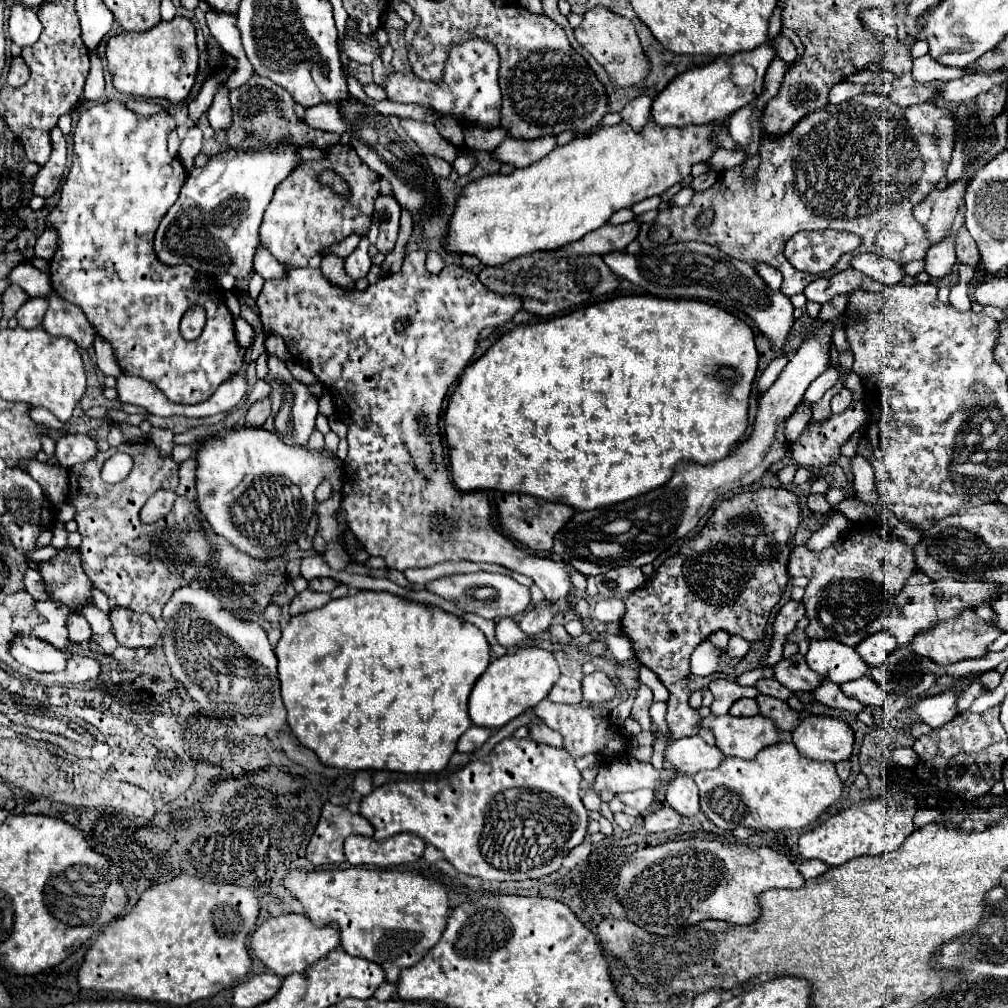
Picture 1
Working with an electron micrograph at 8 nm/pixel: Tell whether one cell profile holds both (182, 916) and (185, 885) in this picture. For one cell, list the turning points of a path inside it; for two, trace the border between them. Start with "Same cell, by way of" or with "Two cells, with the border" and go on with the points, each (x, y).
Same cell, by way of (177, 901)

